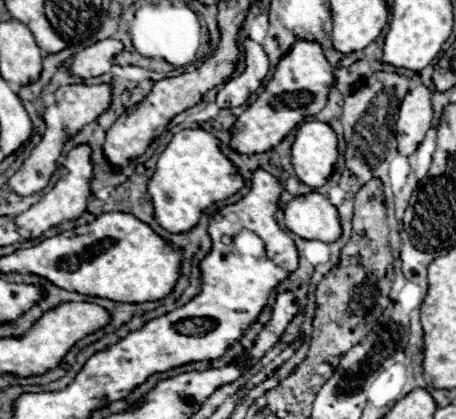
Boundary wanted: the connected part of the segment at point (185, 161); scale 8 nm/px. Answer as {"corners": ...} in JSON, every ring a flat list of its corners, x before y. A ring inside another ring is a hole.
{"corners":[[183,129,177,133,157,159,147,193,153,201,157,223,169,233,185,233,199,221,203,209,215,201,223,201,243,187,243,177,235,165,221,153,219,141,203,129]]}

